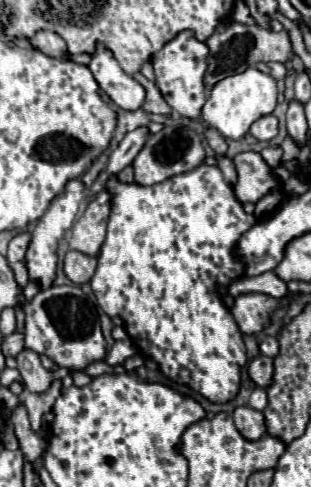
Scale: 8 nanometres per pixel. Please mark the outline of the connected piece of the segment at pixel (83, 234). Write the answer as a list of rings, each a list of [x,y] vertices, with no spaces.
[[[101,190],[77,218],[71,230],[69,246],[71,250],[83,252],[87,256],[97,256],[105,242],[105,228],[111,212],[111,196],[107,190]]]

